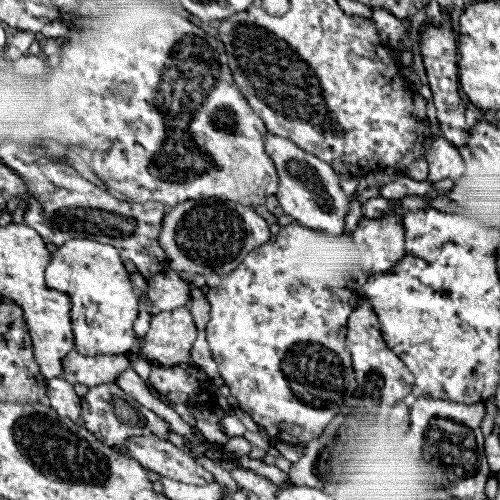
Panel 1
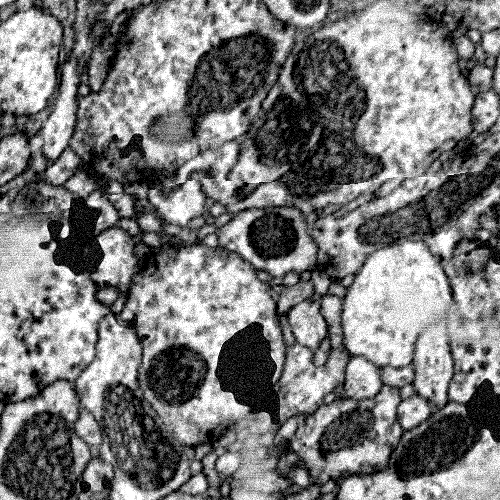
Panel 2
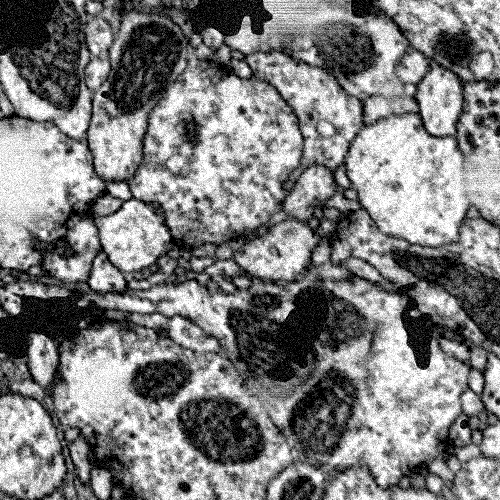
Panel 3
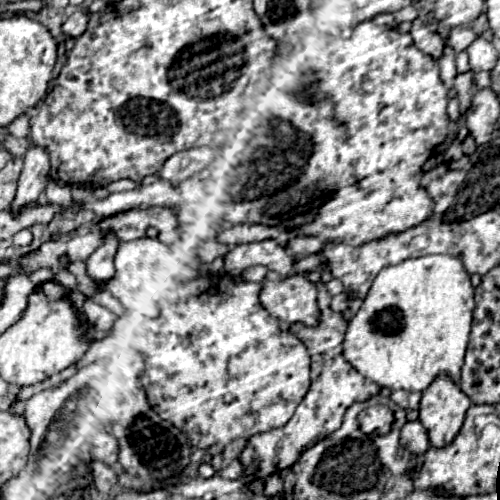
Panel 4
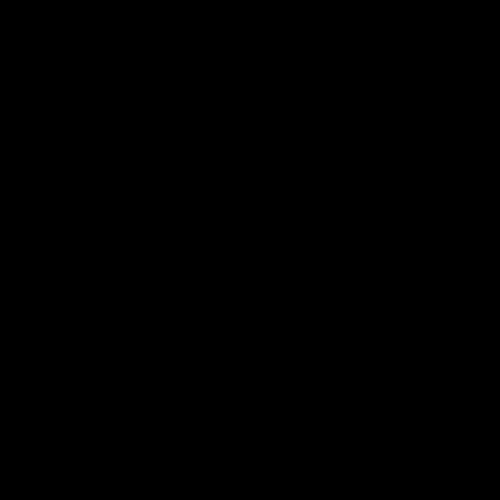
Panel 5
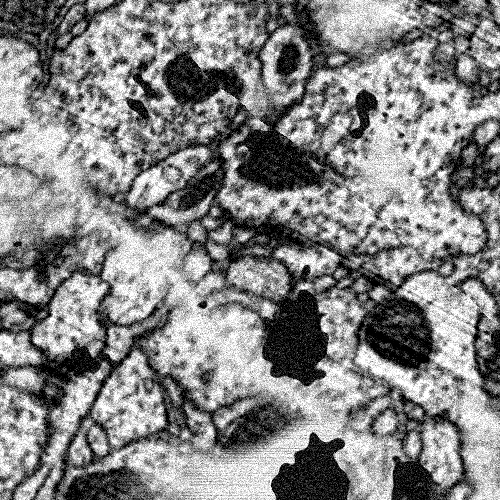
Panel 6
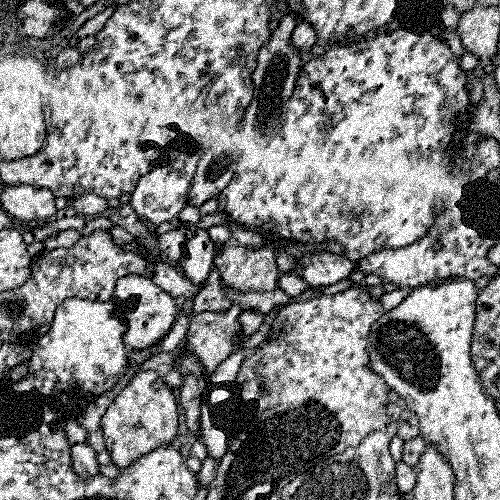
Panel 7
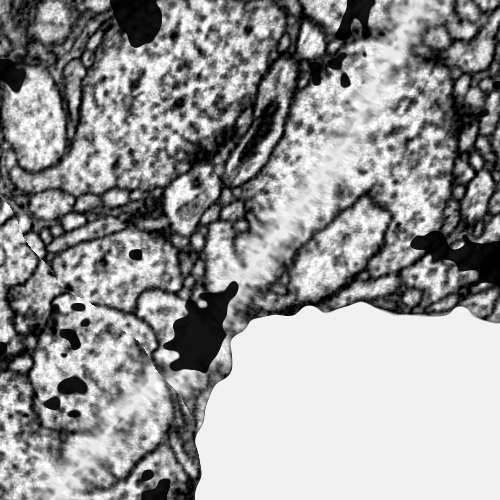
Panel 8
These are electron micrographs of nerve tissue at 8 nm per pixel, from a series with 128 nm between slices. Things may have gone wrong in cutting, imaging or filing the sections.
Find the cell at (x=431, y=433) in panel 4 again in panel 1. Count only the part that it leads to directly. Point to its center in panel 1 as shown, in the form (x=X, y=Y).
(x=13, y=258)

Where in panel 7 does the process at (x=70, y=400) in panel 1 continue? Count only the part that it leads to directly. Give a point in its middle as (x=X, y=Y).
(x=413, y=448)

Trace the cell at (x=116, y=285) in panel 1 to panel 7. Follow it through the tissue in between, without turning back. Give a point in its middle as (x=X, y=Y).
(x=420, y=349)

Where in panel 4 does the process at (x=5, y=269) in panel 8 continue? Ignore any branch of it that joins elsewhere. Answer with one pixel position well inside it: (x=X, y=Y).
(x=34, y=177)

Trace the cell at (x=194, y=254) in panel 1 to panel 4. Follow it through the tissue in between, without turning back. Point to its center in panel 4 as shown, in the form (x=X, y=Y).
(x=273, y=257)

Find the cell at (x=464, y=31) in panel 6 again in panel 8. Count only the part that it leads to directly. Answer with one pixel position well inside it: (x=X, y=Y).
(x=438, y=39)

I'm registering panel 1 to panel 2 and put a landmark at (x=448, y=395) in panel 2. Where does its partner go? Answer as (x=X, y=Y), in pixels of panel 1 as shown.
(x=37, y=395)

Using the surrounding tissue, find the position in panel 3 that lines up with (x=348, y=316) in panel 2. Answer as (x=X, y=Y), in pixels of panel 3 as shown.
(x=359, y=177)

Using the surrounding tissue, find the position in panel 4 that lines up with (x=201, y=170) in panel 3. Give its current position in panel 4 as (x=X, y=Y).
(x=201, y=339)

